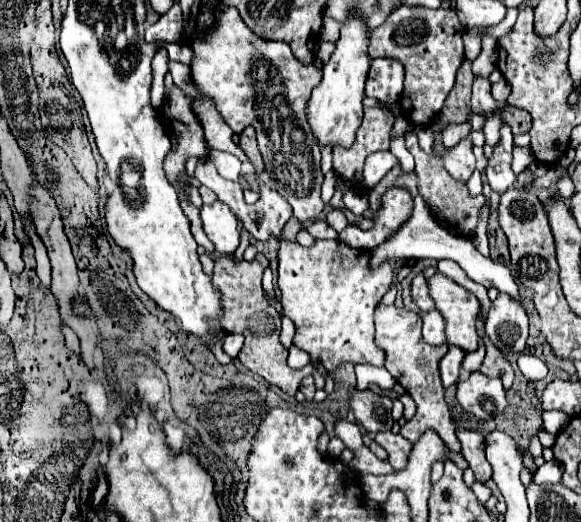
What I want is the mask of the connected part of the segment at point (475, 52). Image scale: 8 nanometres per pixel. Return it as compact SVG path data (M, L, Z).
M467 30L465 32L465 56L469 60L475 60L481 52L481 36L477 30Z

